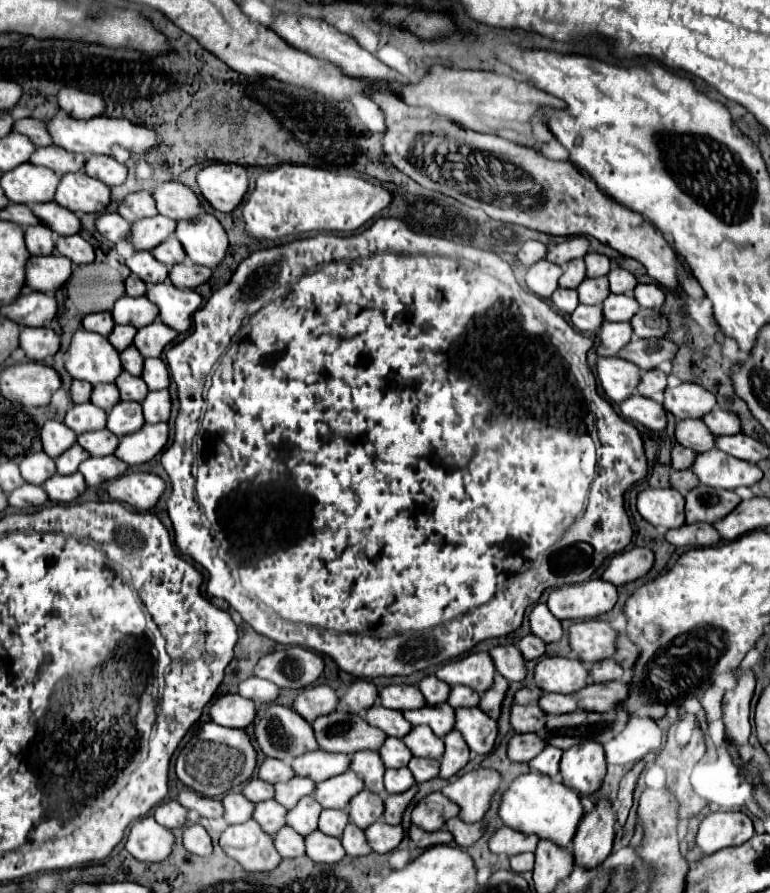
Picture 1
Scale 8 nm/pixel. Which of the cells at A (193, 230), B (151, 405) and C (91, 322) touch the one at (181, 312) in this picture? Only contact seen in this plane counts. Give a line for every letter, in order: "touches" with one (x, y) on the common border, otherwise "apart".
A: apart
B: apart
C: apart

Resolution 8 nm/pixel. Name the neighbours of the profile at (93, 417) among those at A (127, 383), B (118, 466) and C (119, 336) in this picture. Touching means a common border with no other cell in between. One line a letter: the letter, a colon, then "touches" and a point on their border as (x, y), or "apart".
A: apart
B: apart
C: apart

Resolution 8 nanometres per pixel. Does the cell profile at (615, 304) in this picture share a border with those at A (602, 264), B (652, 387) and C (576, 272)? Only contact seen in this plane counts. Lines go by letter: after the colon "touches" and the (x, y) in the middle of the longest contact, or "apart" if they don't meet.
A: apart
B: apart
C: apart

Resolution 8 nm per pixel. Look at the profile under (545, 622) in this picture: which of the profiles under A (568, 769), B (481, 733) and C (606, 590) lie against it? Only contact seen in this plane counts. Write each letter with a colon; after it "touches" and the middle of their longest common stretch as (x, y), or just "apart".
A: apart
B: apart
C: touches (552, 613)

